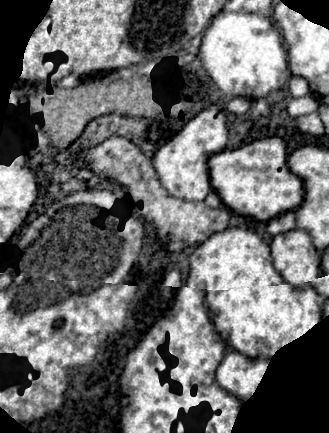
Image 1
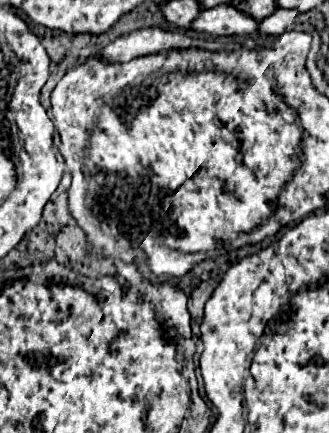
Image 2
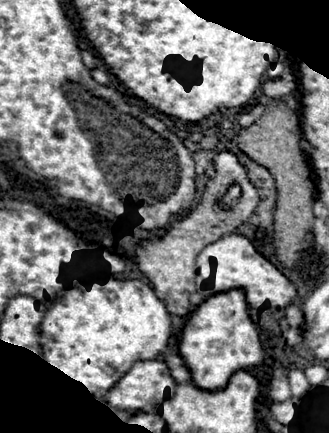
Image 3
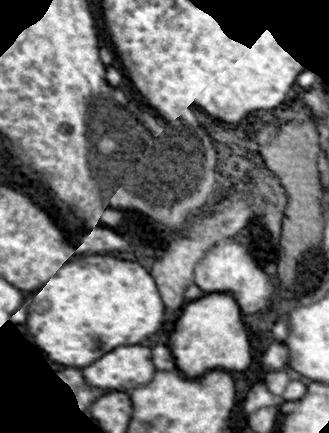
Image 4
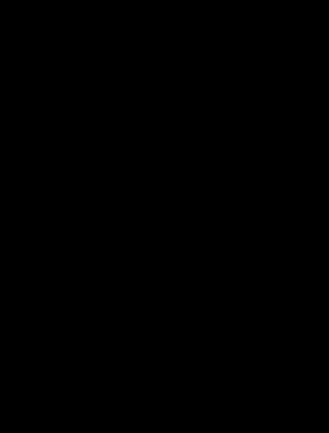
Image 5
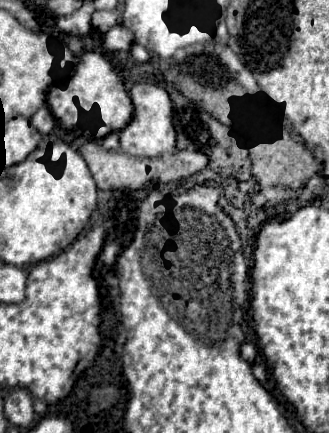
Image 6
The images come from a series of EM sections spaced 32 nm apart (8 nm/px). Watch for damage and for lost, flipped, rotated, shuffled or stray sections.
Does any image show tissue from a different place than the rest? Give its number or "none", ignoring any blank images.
2

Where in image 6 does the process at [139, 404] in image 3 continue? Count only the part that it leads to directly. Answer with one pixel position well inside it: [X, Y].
[9, 143]

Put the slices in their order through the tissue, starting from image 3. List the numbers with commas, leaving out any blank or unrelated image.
3, 1, 4, 6

